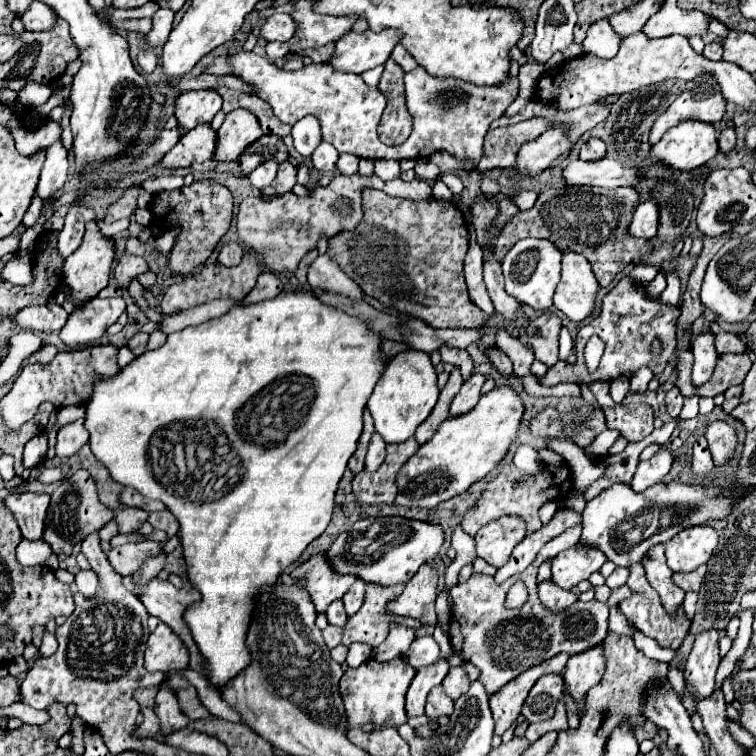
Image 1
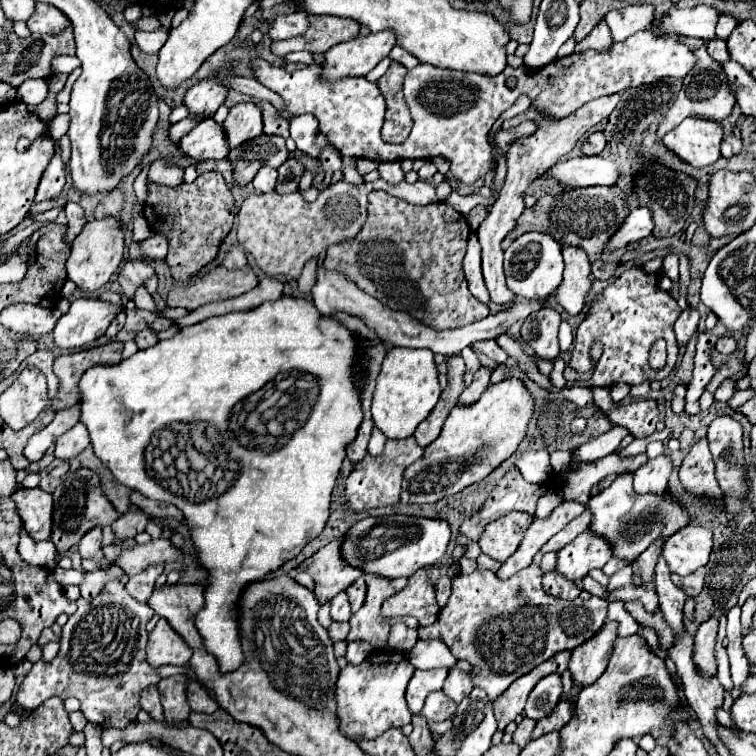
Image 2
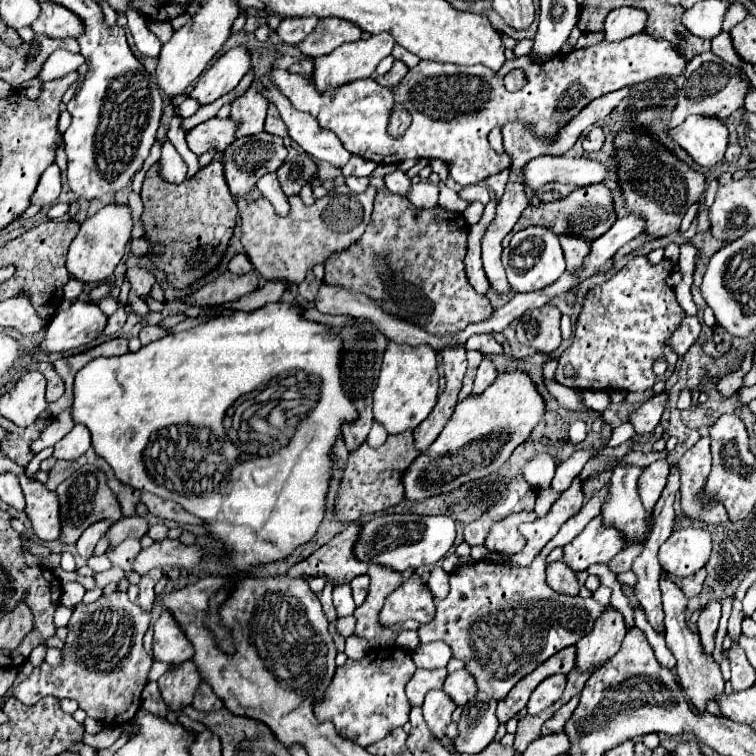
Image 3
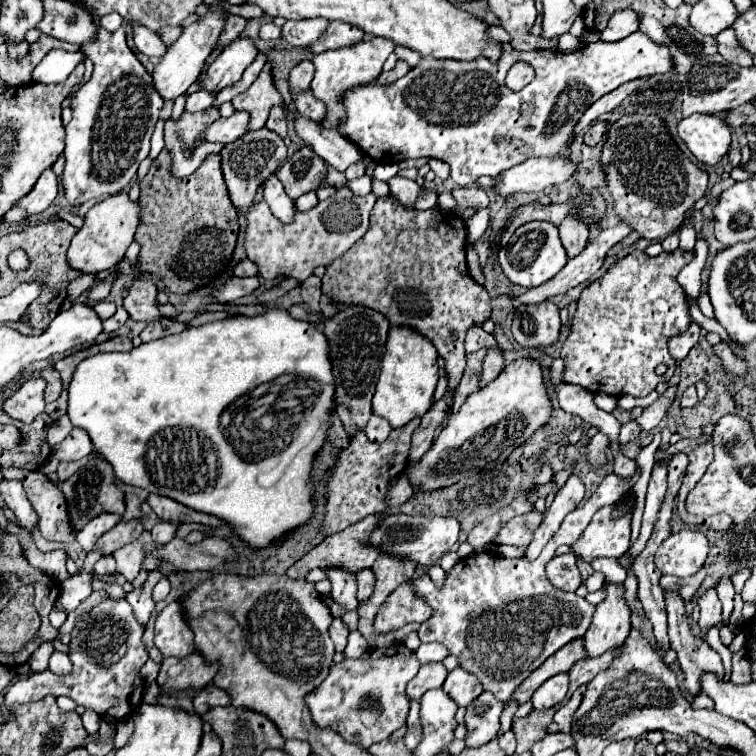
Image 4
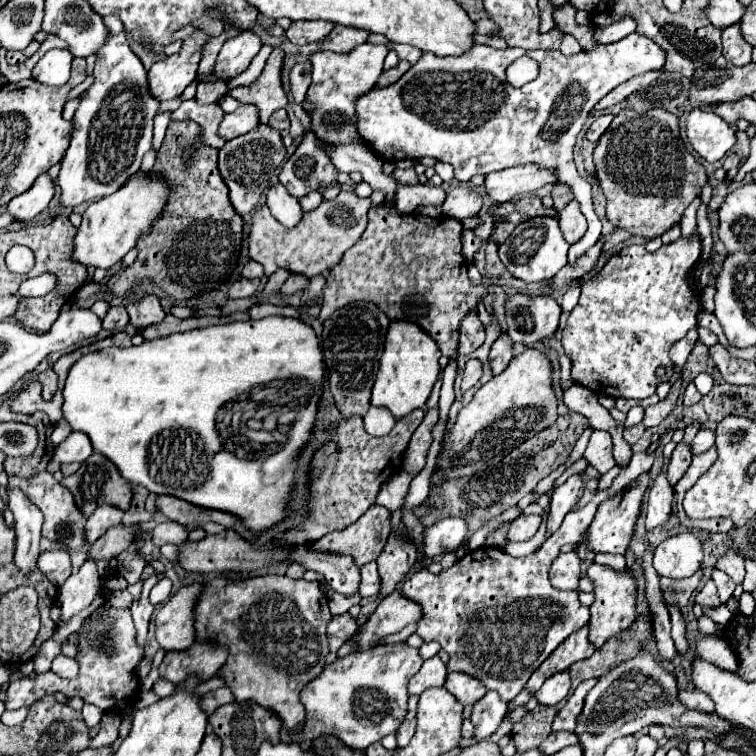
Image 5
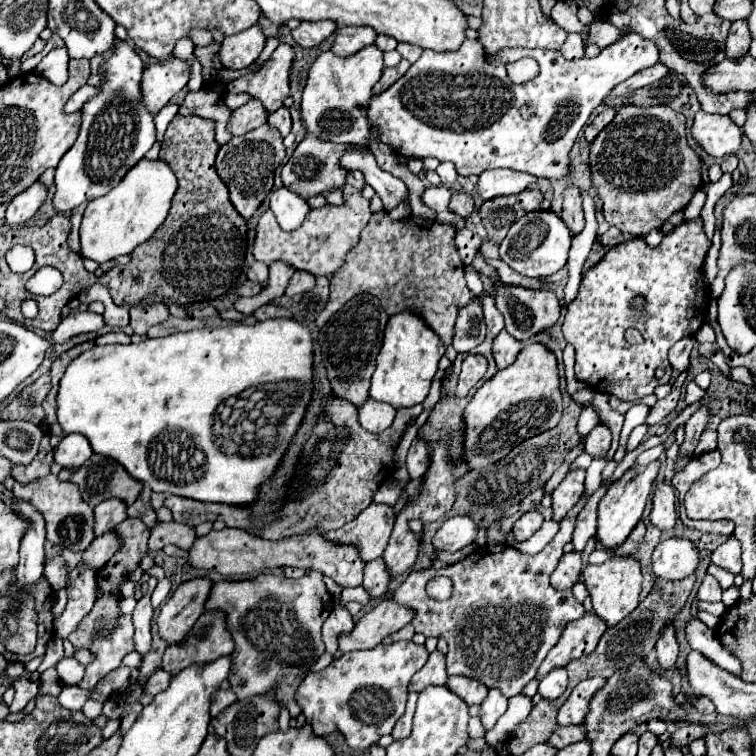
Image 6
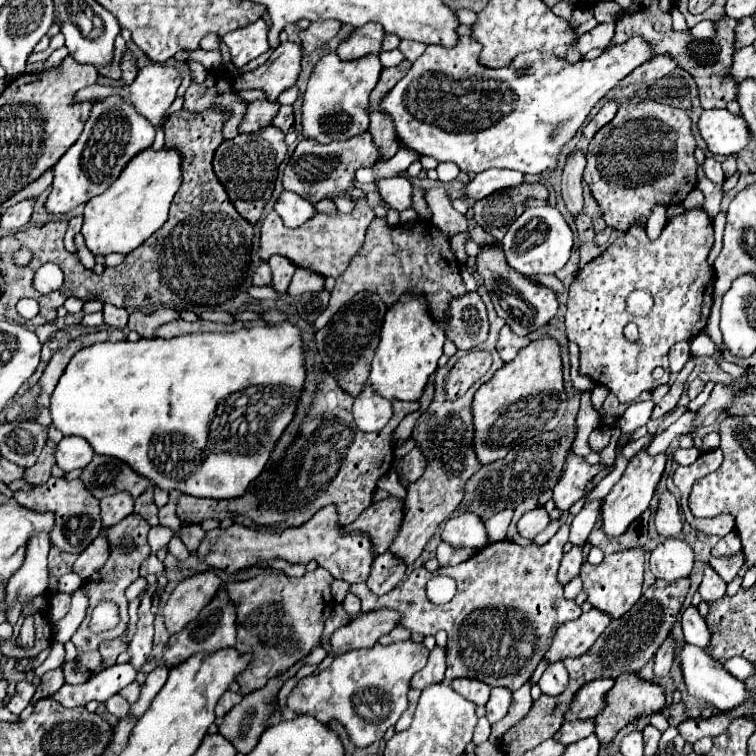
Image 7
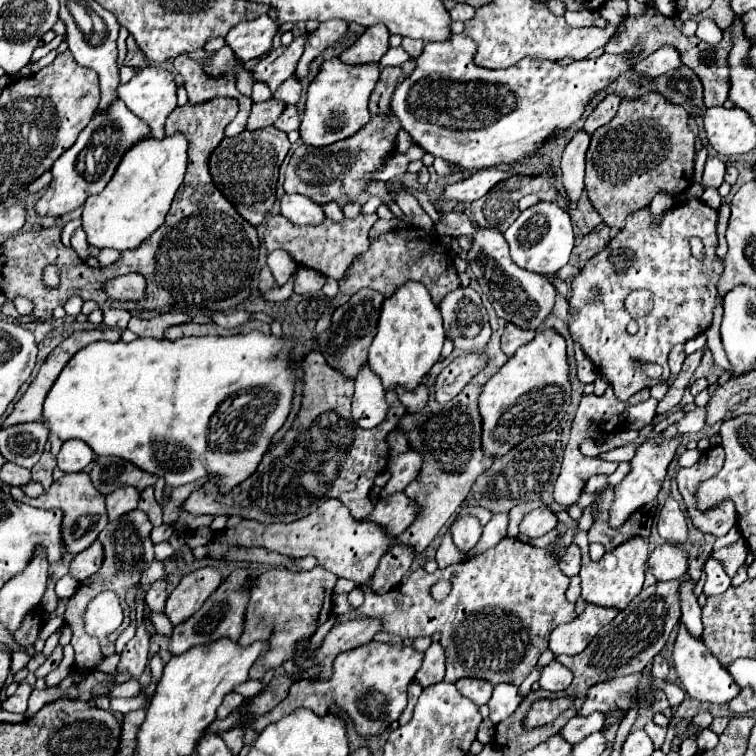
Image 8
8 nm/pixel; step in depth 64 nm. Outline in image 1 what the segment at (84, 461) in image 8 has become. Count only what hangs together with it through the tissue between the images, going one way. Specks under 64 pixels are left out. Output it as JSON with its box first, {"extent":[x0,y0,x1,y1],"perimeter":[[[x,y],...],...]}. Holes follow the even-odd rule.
{"extent":[56,418,88,458],"perimeter":[[[78,418],[58,430],[56,454],[60,458],[76,454],[88,442],[88,430],[84,428],[84,418]]]}

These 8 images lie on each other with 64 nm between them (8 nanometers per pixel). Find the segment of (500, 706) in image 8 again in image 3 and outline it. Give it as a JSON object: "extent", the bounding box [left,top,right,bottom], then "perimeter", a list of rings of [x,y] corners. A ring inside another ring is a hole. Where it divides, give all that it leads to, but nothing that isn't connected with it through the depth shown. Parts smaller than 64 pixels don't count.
{"extent":[452,692,496,754],"perimeter":[[[476,692],[476,696],[462,706],[458,736],[452,740],[452,748],[458,754],[478,754],[494,740],[496,730],[496,700],[484,692]]]}

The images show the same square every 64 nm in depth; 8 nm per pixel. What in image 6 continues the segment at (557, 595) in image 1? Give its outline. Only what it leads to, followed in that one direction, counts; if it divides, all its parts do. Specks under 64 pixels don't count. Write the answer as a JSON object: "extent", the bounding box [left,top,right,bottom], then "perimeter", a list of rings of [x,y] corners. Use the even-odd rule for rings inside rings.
{"extent":[550,552,582,590],"perimeter":[[[578,552],[564,554],[560,558],[556,570],[550,576],[550,584],[556,590],[570,590],[578,582],[580,570],[582,570],[582,566],[580,566],[580,554]]]}

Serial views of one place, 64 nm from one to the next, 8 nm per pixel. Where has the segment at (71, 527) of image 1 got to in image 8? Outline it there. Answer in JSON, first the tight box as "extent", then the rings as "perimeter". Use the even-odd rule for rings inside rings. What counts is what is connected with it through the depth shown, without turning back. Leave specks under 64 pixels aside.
{"extent":[88,456,156,496],"perimeter":[[[98,456],[94,468],[88,472],[94,488],[108,496],[120,486],[134,486],[138,492],[142,492],[148,486],[156,484],[156,476],[148,472],[140,472],[132,462],[120,460],[116,456]]]}

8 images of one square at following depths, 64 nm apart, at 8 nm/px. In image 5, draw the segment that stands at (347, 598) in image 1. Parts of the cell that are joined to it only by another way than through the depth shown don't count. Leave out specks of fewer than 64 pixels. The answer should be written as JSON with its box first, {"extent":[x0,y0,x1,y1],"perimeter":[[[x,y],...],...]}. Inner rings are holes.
{"extent":[358,562,380,598],"perimeter":[[[376,562],[372,564],[364,564],[364,568],[360,568],[360,576],[362,576],[362,582],[360,582],[360,590],[358,594],[362,598],[368,598],[368,596],[378,596],[380,592],[380,580],[378,580],[378,572],[376,572]]]}

